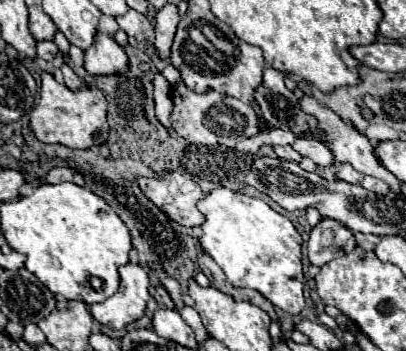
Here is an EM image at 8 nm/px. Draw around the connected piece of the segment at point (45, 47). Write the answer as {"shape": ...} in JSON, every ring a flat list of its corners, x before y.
{"shape":[[44,40,44,42,38,42,38,58,52,62,56,54,58,54,58,48,56,48,56,44,54,44,52,40]]}

